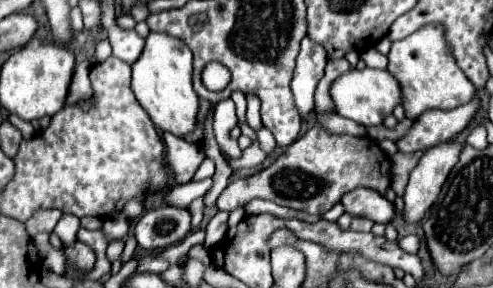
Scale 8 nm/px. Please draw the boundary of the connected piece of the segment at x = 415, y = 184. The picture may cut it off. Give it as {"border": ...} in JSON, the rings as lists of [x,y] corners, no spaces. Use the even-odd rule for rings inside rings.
{"border":[[[456,140],[440,142],[424,152],[418,166],[410,172],[410,180],[404,194],[404,218],[406,222],[418,222],[438,198],[438,192],[448,178],[448,172],[458,162],[462,144]]]}

